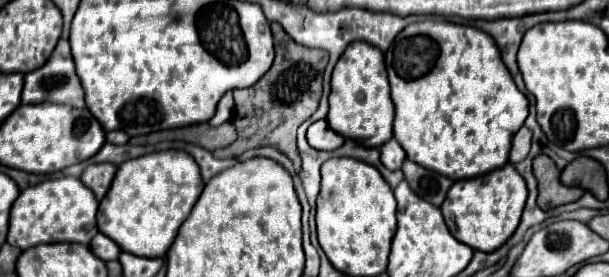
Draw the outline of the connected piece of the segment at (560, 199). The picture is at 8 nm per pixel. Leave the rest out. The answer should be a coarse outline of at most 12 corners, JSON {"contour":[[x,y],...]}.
{"contour":[[548,155],[534,159],[538,207],[572,203],[584,189],[560,183],[560,169]]}

